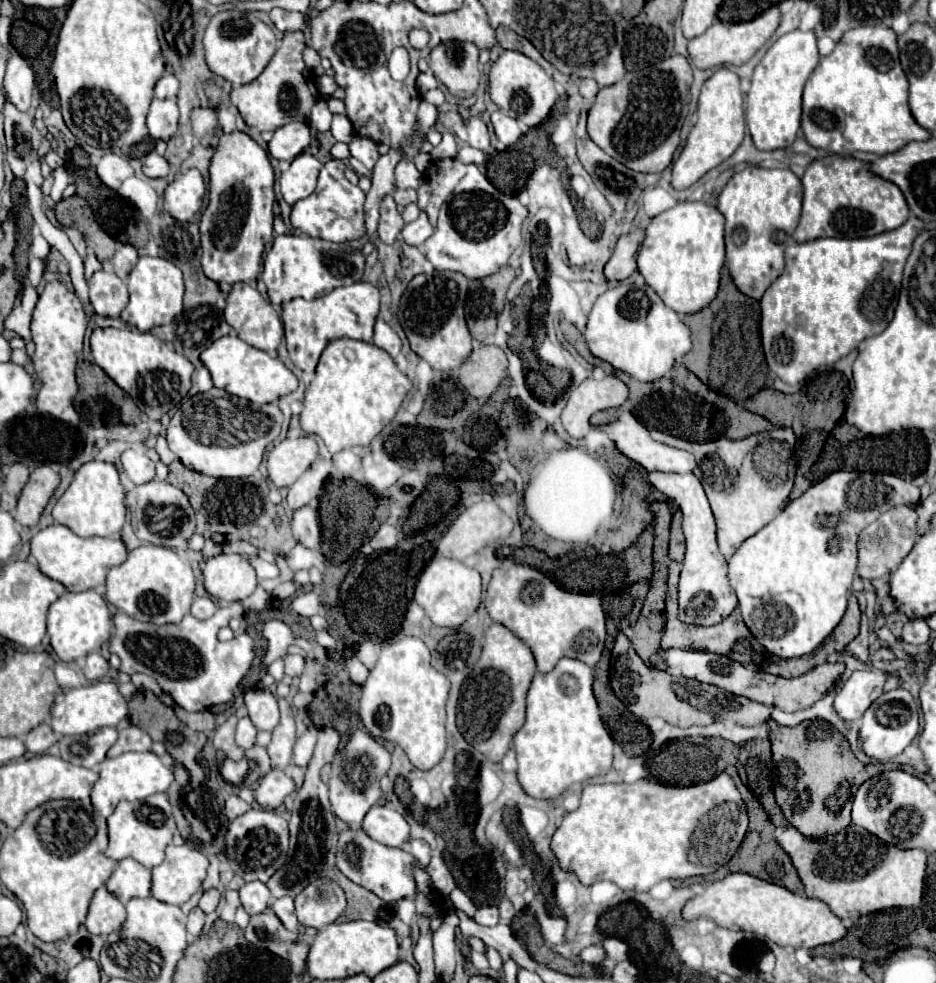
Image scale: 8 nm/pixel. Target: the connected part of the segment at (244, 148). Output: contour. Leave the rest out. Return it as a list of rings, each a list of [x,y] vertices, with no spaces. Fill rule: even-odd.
[[[232,131],[222,133],[218,137],[218,147],[210,159],[210,189],[208,189],[208,205],[200,219],[200,235],[202,235],[202,269],[206,277],[216,283],[236,281],[254,281],[262,263],[262,253],[266,243],[273,241],[273,205],[274,205],[274,170],[270,165],[268,153],[246,133]]]

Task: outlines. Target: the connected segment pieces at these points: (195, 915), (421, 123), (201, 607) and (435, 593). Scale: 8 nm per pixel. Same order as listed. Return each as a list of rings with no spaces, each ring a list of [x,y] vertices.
[[[194,907],[194,909],[190,911],[190,915],[188,915],[188,933],[200,935],[202,927],[204,927],[204,913],[202,913],[198,907]]]
[[[422,101],[420,107],[418,107],[418,115],[416,115],[416,133],[424,133],[426,135],[436,125],[438,117],[440,117],[438,109],[434,105]]]
[[[196,597],[192,603],[192,615],[196,619],[208,619],[216,613],[216,603],[210,597]]]
[[[436,555],[420,575],[414,599],[436,625],[458,627],[478,609],[480,595],[482,595],[482,579],[476,569],[464,565],[462,561]]]

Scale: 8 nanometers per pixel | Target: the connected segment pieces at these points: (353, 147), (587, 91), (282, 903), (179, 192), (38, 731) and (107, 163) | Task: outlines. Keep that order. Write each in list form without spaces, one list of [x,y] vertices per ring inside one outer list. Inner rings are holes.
[[[356,135],[354,141],[350,143],[350,153],[352,153],[352,157],[356,157],[358,161],[362,161],[370,171],[374,169],[376,161],[378,161],[378,157],[380,157],[380,153],[378,153],[378,143],[372,141],[372,139],[368,139],[368,137],[360,137],[360,135]]]
[[[582,79],[580,83],[580,95],[586,99],[594,99],[598,93],[598,83],[594,79]]]
[[[282,897],[282,899],[274,899],[272,909],[276,911],[278,919],[284,923],[286,929],[294,931],[300,927],[298,917],[296,917],[296,909],[294,909],[294,899],[292,897]]]
[[[184,169],[168,183],[164,191],[164,209],[180,222],[191,222],[200,214],[207,185],[198,169]]]
[[[40,723],[24,737],[24,743],[30,753],[44,753],[50,745],[56,743],[56,735],[52,733],[52,727],[48,723]]]
[[[108,151],[100,157],[100,163],[96,165],[96,171],[98,171],[98,177],[102,179],[102,183],[108,185],[114,191],[120,189],[122,181],[134,173],[130,163],[124,157],[120,157],[112,151]]]

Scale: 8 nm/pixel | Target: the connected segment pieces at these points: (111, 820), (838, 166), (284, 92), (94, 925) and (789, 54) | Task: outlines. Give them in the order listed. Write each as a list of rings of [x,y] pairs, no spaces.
[[[166,793],[150,795],[144,801],[120,801],[118,807],[116,807],[116,811],[108,817],[110,845],[106,849],[106,855],[110,859],[114,859],[114,861],[130,857],[130,859],[138,861],[140,865],[144,865],[146,869],[152,869],[152,867],[156,867],[156,865],[160,865],[164,861],[164,849],[166,849],[166,845],[172,843],[174,831],[176,831],[176,823],[174,823],[174,817],[172,817],[172,811],[170,811],[170,801],[168,801]]]
[[[832,153],[814,159],[802,175],[802,185],[802,217],[792,235],[798,243],[818,237],[872,237],[900,227],[910,215],[900,189],[896,189],[892,181],[876,177],[868,169],[868,161],[854,157],[840,157]]]
[[[302,31],[286,33],[282,45],[266,65],[266,69],[256,77],[252,83],[240,85],[232,89],[232,105],[240,111],[246,125],[256,127],[258,131],[276,131],[278,127],[292,123],[292,121],[306,121],[312,105],[318,101],[318,89],[314,83],[312,71],[306,69],[302,61],[304,49],[304,35]]]
[[[100,887],[92,897],[84,925],[92,935],[110,935],[112,931],[120,929],[124,917],[126,917],[126,909],[118,901],[118,897],[108,893],[106,887]]]
[[[790,31],[782,35],[766,51],[762,61],[756,65],[752,79],[748,79],[750,91],[743,95],[744,119],[748,123],[754,145],[762,151],[784,149],[794,143],[800,129],[802,115],[802,91],[810,73],[820,61],[814,31]]]

